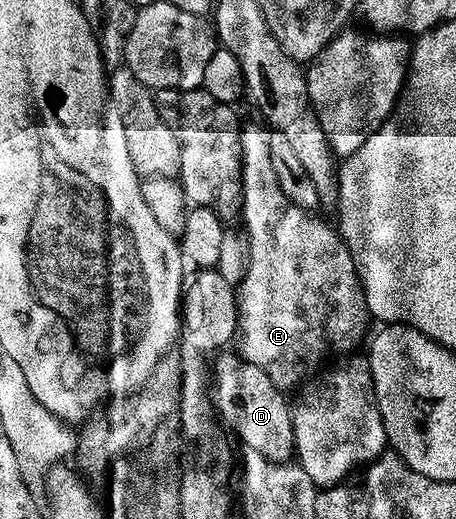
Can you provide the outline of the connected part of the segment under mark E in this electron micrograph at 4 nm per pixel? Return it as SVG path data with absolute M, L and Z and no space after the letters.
M245 122L240 129L244 189L242 227L248 236L249 261L245 277L238 284L236 304L240 316L234 347L243 359L258 365L258 369L262 369L270 381L274 381L277 389L288 393L291 387L299 388L327 355L340 357L355 352L359 348L356 346L360 342L363 344L369 334L370 316L356 266L350 257L350 249L339 230L333 224L331 227L323 223L319 214L294 205L294 201L282 193L282 185L278 185L278 177L270 162L268 131L257 123Z

